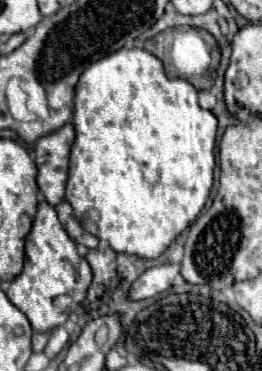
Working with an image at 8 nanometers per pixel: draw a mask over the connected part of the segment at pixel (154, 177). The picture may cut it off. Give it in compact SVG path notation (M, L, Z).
M120 49L96 63L92 63L82 75L76 85L74 95L74 129L76 139L70 149L70 169L68 169L68 181L66 181L66 199L70 201L74 209L74 217L98 239L106 239L110 247L118 253L132 253L144 259L156 259L160 257L166 247L200 215L204 209L204 203L212 189L212 175L215 169L215 148L216 148L216 117L212 111L202 109L198 105L198 91L184 79L170 79L164 73L162 61L154 57L152 53L144 49Z

